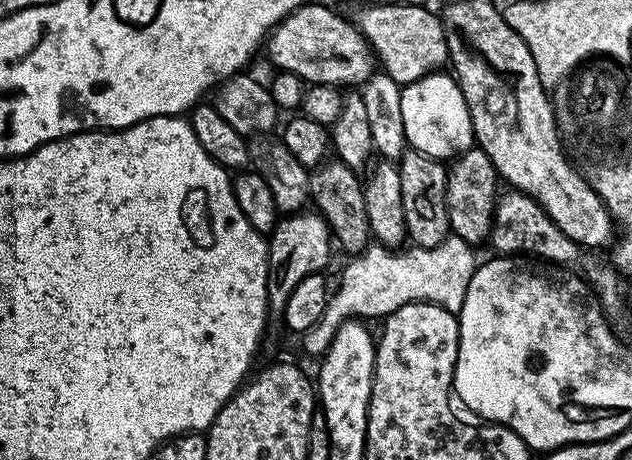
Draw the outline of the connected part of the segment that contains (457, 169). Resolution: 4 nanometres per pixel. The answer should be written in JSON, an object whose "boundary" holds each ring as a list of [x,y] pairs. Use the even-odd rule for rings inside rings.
{"boundary":[[[472,147],[462,152],[448,165],[447,171],[447,218],[452,235],[463,238],[471,246],[478,246],[490,239],[493,223],[493,209],[497,207],[499,177],[491,158],[479,147]]]}

